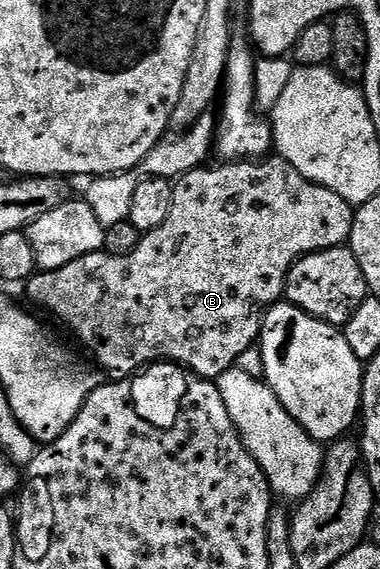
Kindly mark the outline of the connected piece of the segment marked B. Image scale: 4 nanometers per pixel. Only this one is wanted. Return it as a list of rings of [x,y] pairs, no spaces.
[[[262,157],[257,161],[222,161],[217,165],[219,167],[214,168],[203,165],[178,176],[173,184],[172,209],[168,209],[164,225],[145,232],[139,238],[136,249],[132,249],[132,253],[108,255],[105,250],[94,251],[91,255],[85,255],[76,261],[68,261],[68,265],[55,271],[38,271],[31,275],[25,284],[27,297],[36,306],[51,311],[98,358],[103,372],[111,371],[114,374],[111,376],[114,377],[129,377],[147,365],[169,361],[185,367],[187,371],[203,379],[218,380],[224,372],[235,366],[237,359],[246,349],[259,342],[262,334],[262,317],[266,314],[268,305],[273,305],[283,298],[286,275],[290,272],[291,265],[303,255],[311,255],[313,251],[326,251],[330,247],[341,247],[349,240],[355,208],[330,189],[306,180],[284,158]]]

